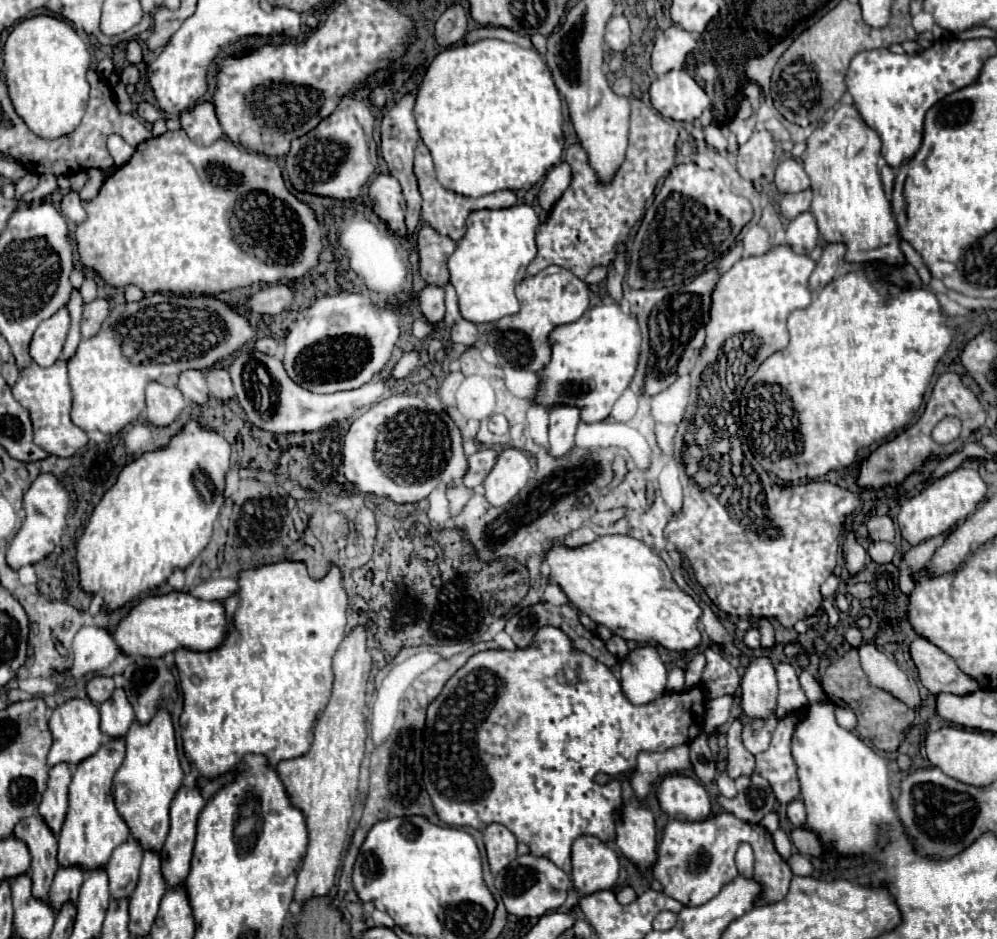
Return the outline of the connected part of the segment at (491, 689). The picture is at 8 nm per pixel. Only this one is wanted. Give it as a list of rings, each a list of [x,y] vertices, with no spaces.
[[[545,626],[537,632],[535,638],[541,638],[541,648],[537,644],[531,644],[525,650],[515,650],[515,652],[487,650],[487,652],[479,652],[479,654],[471,656],[469,662],[449,678],[449,682],[445,684],[441,694],[431,702],[431,706],[427,710],[425,748],[423,748],[425,788],[431,796],[431,802],[435,806],[439,820],[443,820],[445,824],[463,826],[463,828],[477,828],[477,830],[483,830],[493,822],[503,824],[505,828],[509,828],[517,836],[519,842],[529,846],[529,852],[533,856],[545,856],[553,864],[557,864],[561,870],[571,874],[571,844],[573,844],[573,840],[579,836],[593,835],[604,842],[613,841],[615,838],[615,818],[617,818],[619,808],[623,804],[621,802],[621,784],[617,780],[609,782],[605,786],[599,786],[593,782],[593,776],[599,772],[613,774],[613,776],[623,774],[623,772],[627,774],[635,766],[635,758],[641,750],[659,752],[659,750],[669,750],[673,746],[679,746],[679,744],[693,740],[701,732],[701,722],[703,722],[703,714],[705,714],[705,696],[703,696],[703,690],[699,686],[695,686],[695,688],[691,688],[687,692],[679,692],[679,694],[665,692],[661,698],[657,698],[651,704],[635,706],[623,696],[621,684],[613,676],[613,672],[605,664],[593,660],[589,654],[577,652],[577,648],[573,648],[573,642],[569,640],[569,636],[565,636],[565,632],[561,632],[559,628],[553,628],[553,626]]]

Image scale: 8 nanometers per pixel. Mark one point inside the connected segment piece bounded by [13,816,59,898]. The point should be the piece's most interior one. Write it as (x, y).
(42, 843)

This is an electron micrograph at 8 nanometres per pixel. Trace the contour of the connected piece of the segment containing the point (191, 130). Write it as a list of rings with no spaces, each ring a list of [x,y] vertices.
[[[211,102],[195,104],[193,108],[181,112],[179,116],[181,128],[197,146],[209,146],[223,136],[219,120],[215,116],[215,108]]]

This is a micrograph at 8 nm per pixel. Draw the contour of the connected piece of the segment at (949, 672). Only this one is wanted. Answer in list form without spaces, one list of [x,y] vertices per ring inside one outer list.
[[[917,636],[911,642],[909,650],[919,672],[919,680],[929,692],[951,692],[961,696],[979,690],[979,684],[967,674],[963,674],[955,660],[935,644],[931,644],[927,638]]]

